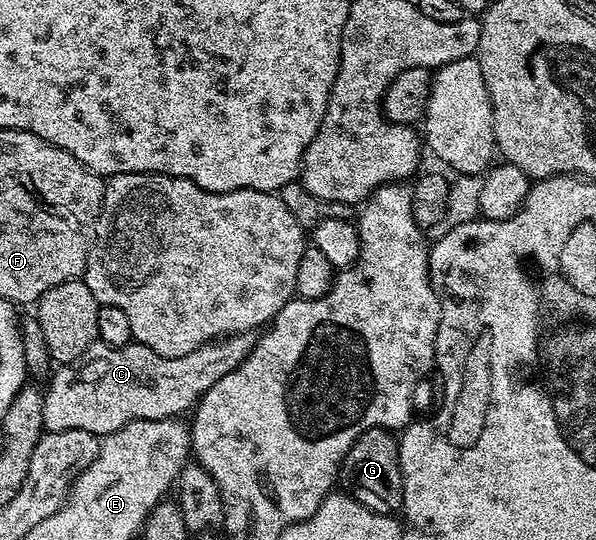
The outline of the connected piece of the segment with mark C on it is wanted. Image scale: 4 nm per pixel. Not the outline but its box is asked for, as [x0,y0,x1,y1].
[43,331,256,437]

